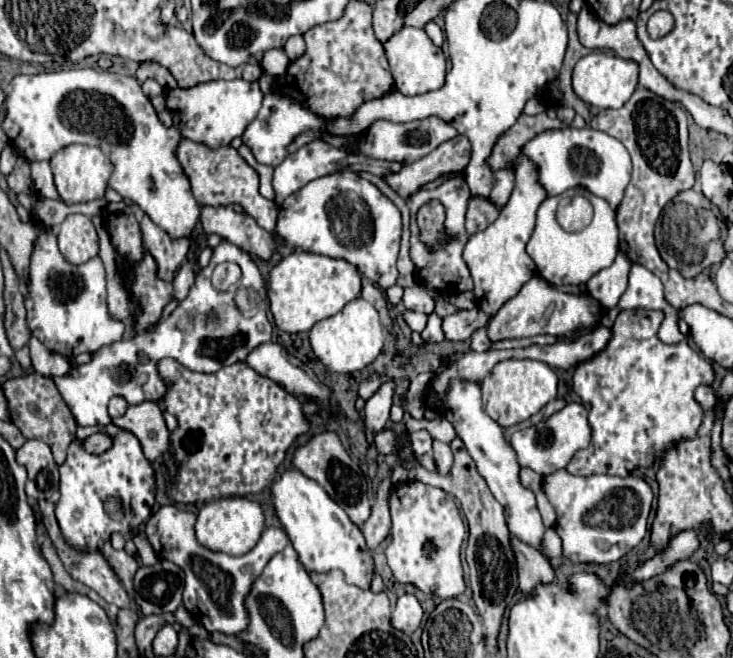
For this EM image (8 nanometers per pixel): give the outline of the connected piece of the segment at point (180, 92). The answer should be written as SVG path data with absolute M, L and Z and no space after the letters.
M213 80L193 88L173 88L165 92L165 106L173 116L173 126L183 138L205 144L209 148L229 146L233 138L239 138L249 122L255 120L261 108L263 92L259 82L247 80Z

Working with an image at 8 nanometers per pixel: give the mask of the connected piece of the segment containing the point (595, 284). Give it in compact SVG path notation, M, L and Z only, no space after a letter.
M619 252L615 262L597 272L587 284L585 288L589 290L589 294L595 298L595 300L601 300L601 306L603 308L615 308L619 298L623 296L625 288L627 288L627 276L629 276L629 268L631 268L631 262L629 258Z

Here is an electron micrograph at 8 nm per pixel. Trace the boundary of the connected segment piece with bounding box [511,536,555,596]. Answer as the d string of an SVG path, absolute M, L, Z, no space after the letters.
M511 536L511 540L513 540L515 558L517 558L521 592L525 596L529 596L535 586L551 584L555 580L555 572L553 572L549 560L535 548L529 548L529 544L521 544L515 536Z

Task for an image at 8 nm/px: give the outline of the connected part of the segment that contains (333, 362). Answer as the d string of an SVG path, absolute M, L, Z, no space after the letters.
M363 298L351 300L341 312L317 322L311 328L311 348L315 356L331 370L339 374L351 374L369 366L381 352L385 342L383 326L377 310Z

